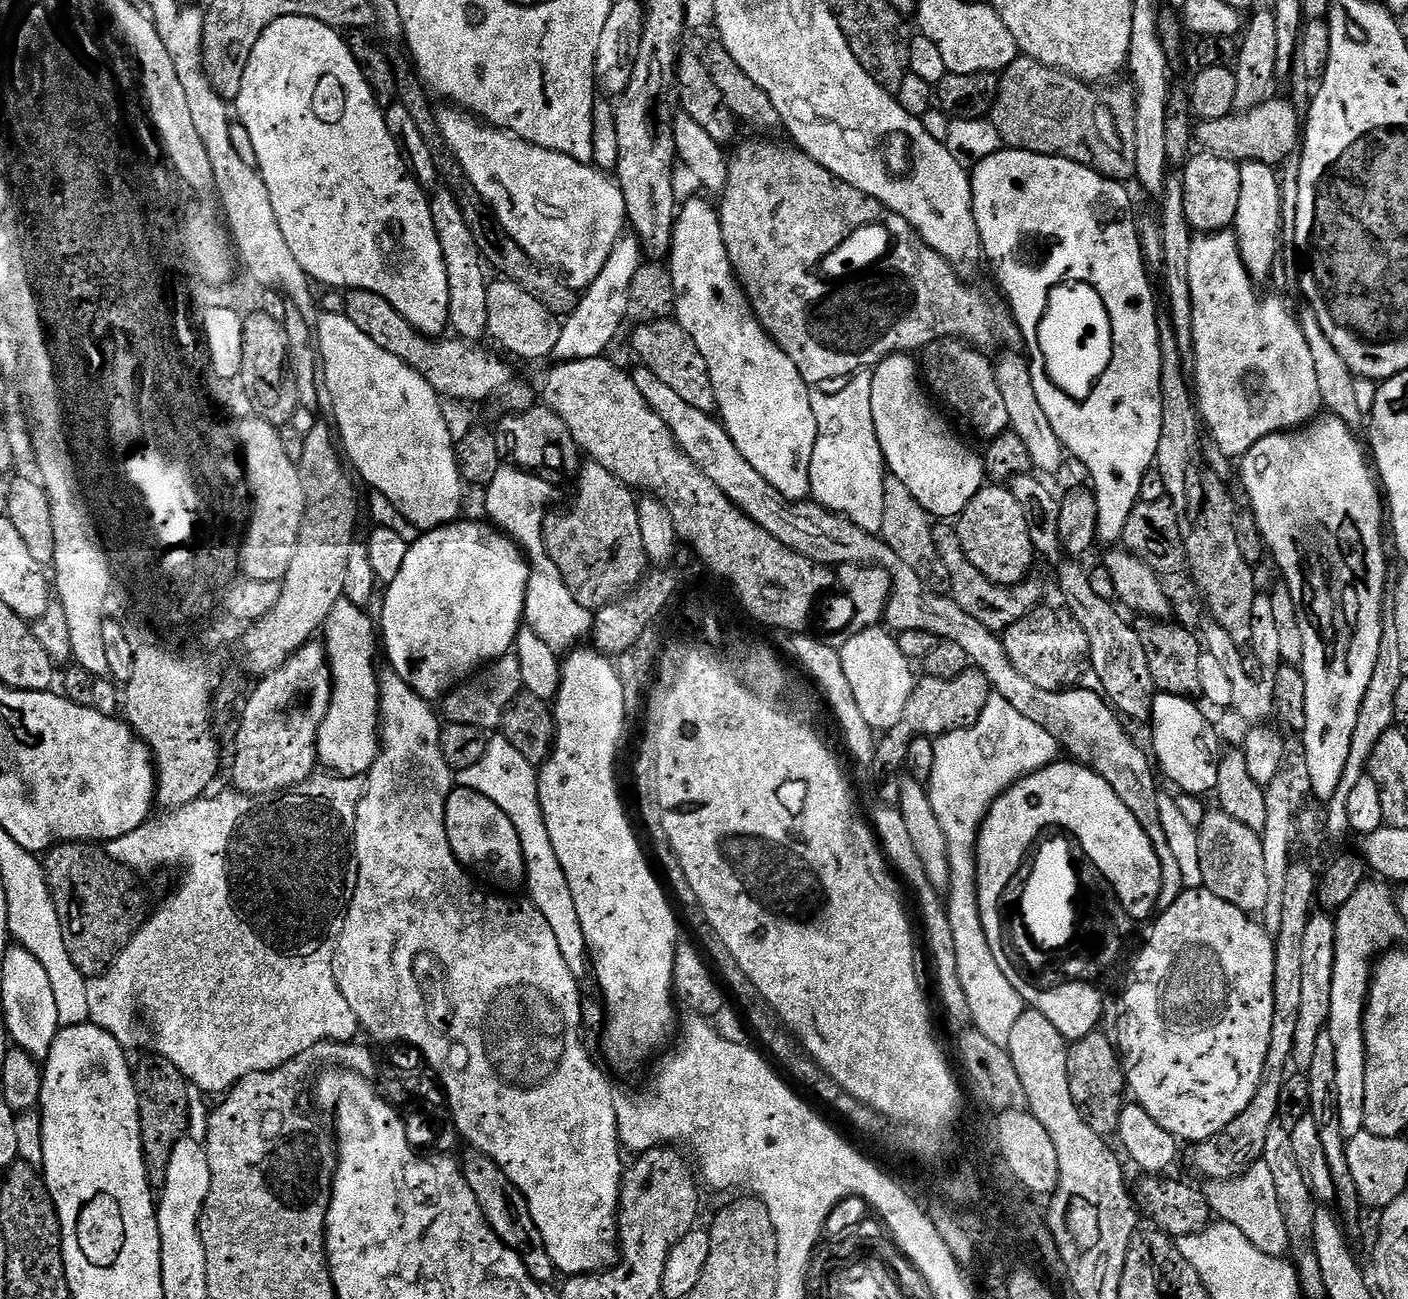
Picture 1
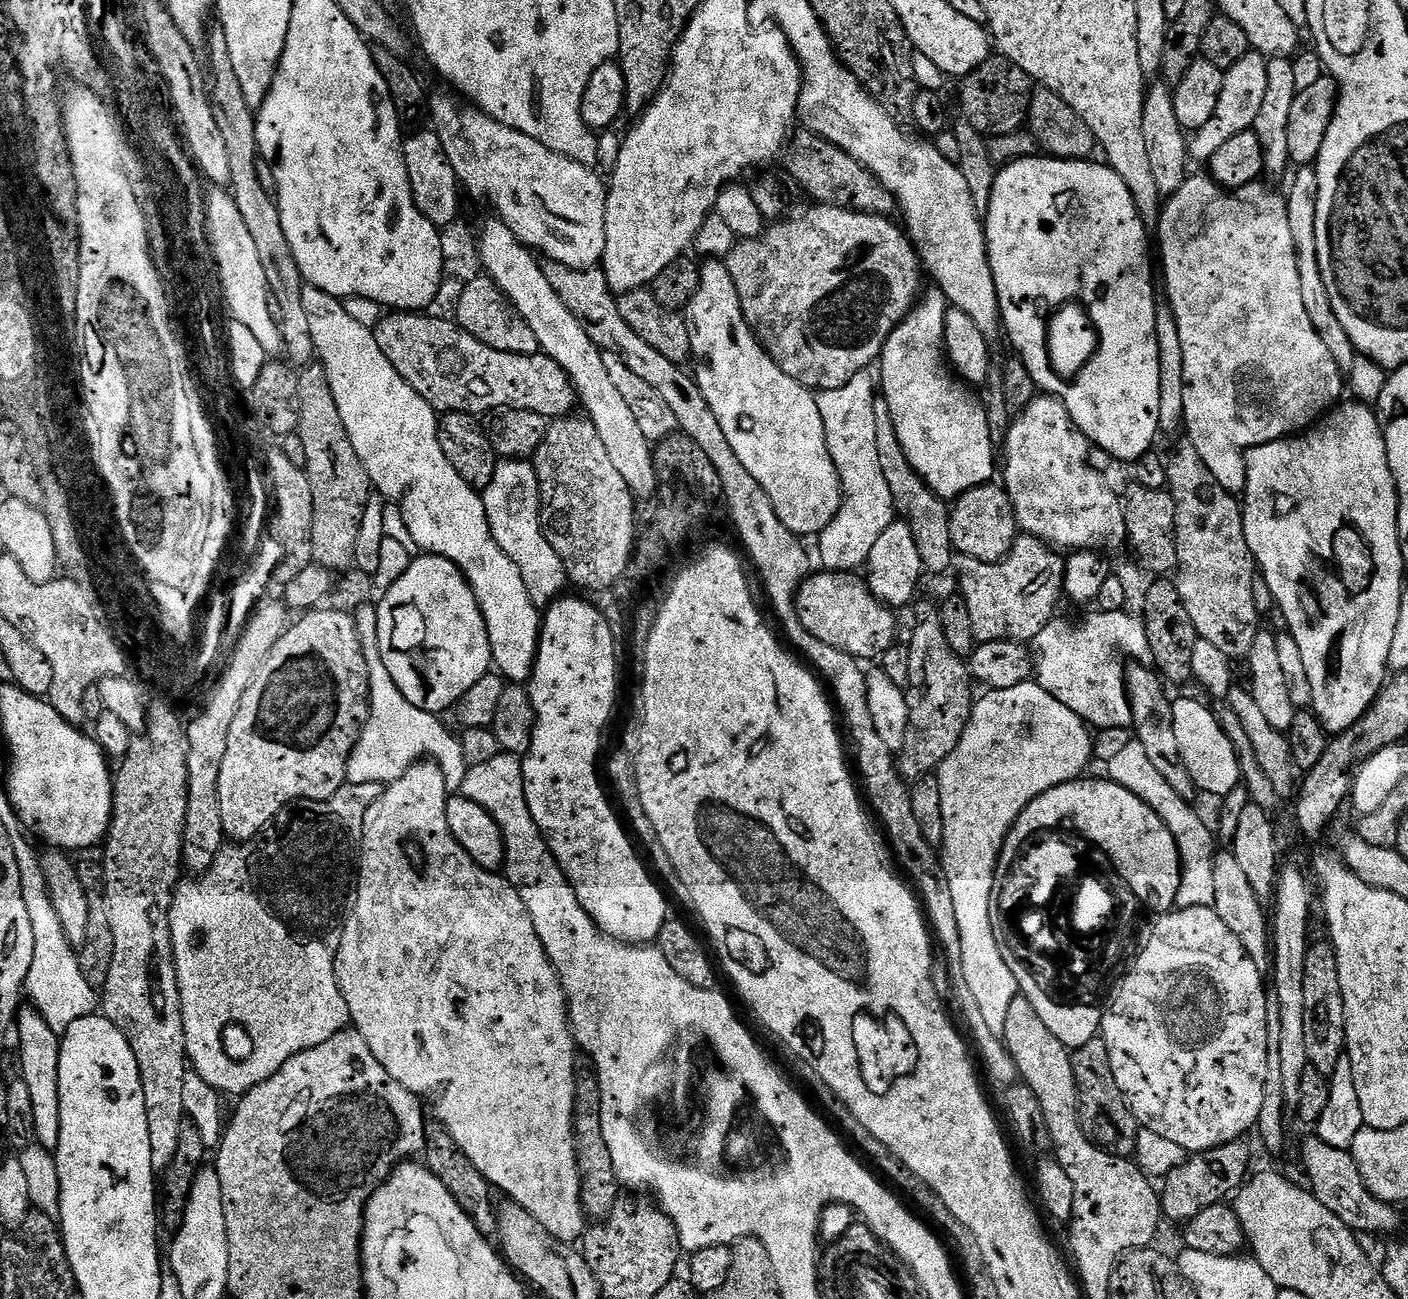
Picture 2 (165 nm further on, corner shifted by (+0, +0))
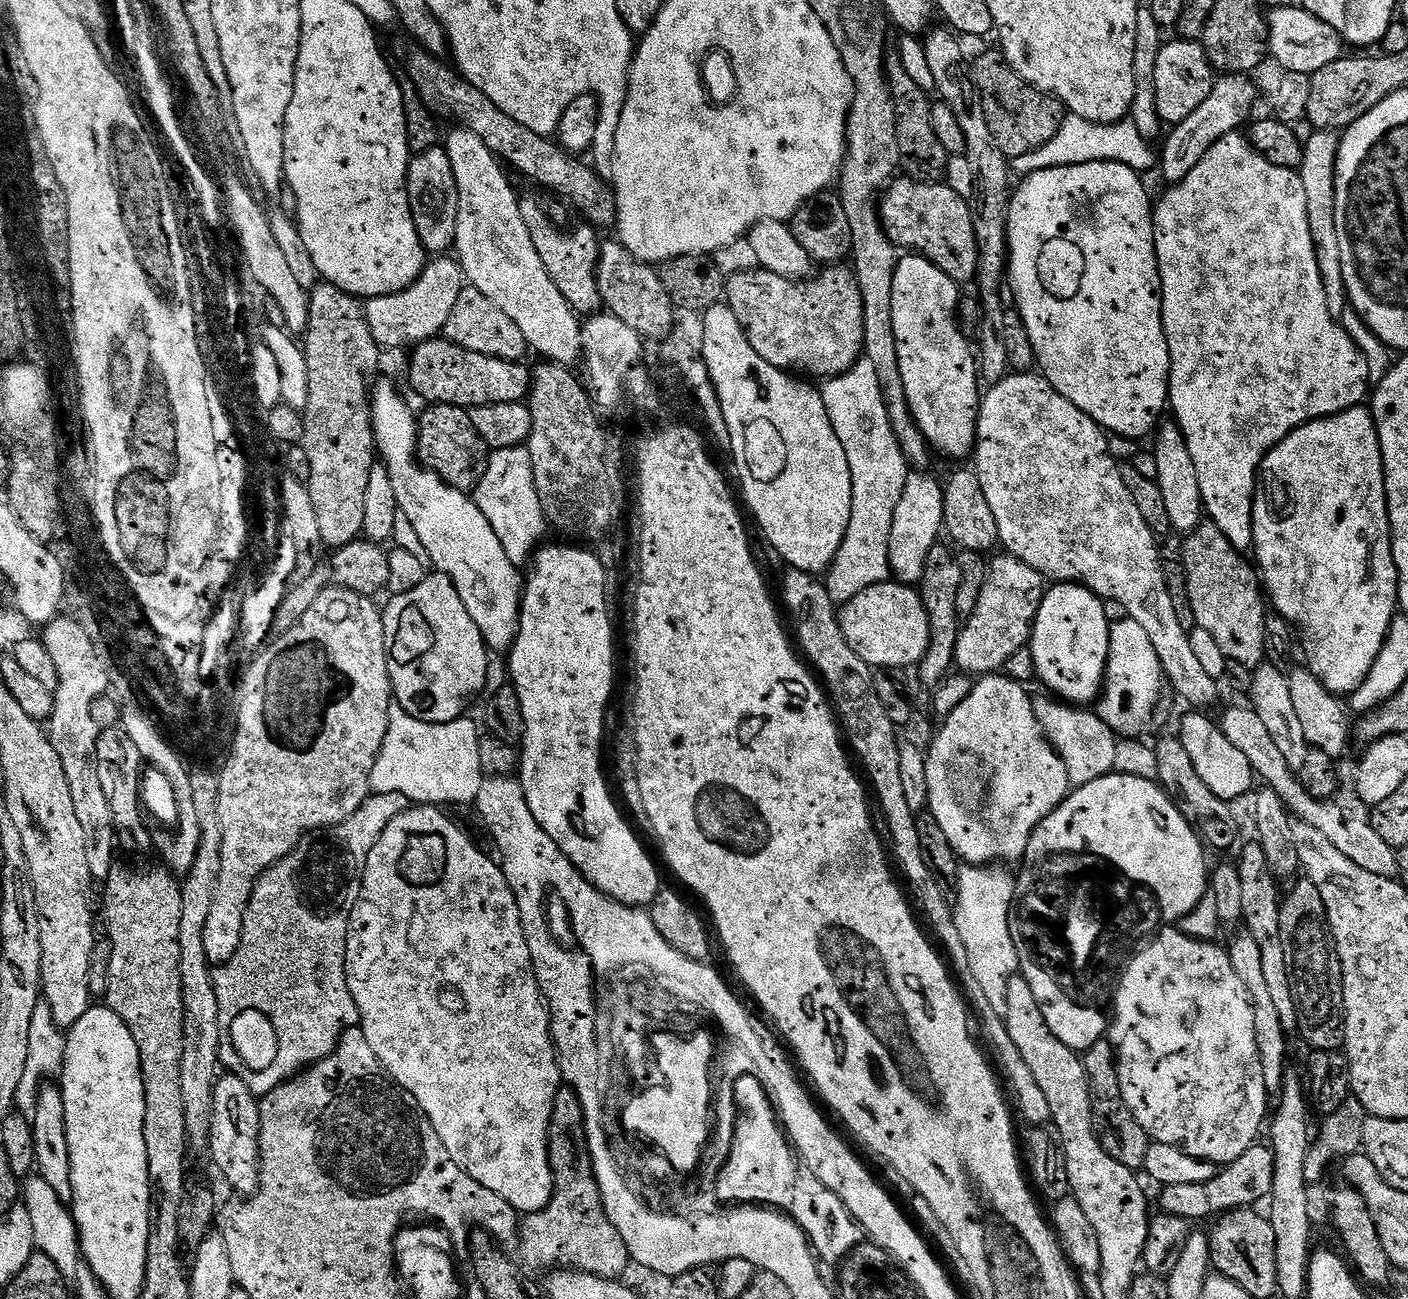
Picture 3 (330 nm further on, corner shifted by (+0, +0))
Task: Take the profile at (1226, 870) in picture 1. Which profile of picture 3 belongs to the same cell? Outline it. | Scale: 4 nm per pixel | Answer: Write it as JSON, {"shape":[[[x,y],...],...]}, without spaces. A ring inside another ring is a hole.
{"shape":[[[1240,930],[1240,933],[1233,938],[1232,945],[1227,945],[1226,951],[1234,966],[1234,974],[1238,974],[1238,978],[1242,978],[1242,986],[1246,986],[1252,999],[1254,1034],[1258,1038],[1258,1058],[1262,1062],[1262,1078],[1266,1078],[1269,1093],[1279,1093],[1284,1081],[1284,1073],[1289,1067],[1289,1037],[1282,1026],[1282,1018],[1278,1018],[1278,1010],[1274,1007],[1274,1001],[1270,999],[1270,989],[1262,970],[1262,953],[1258,950],[1258,942],[1254,942],[1254,938],[1248,931]]]}

